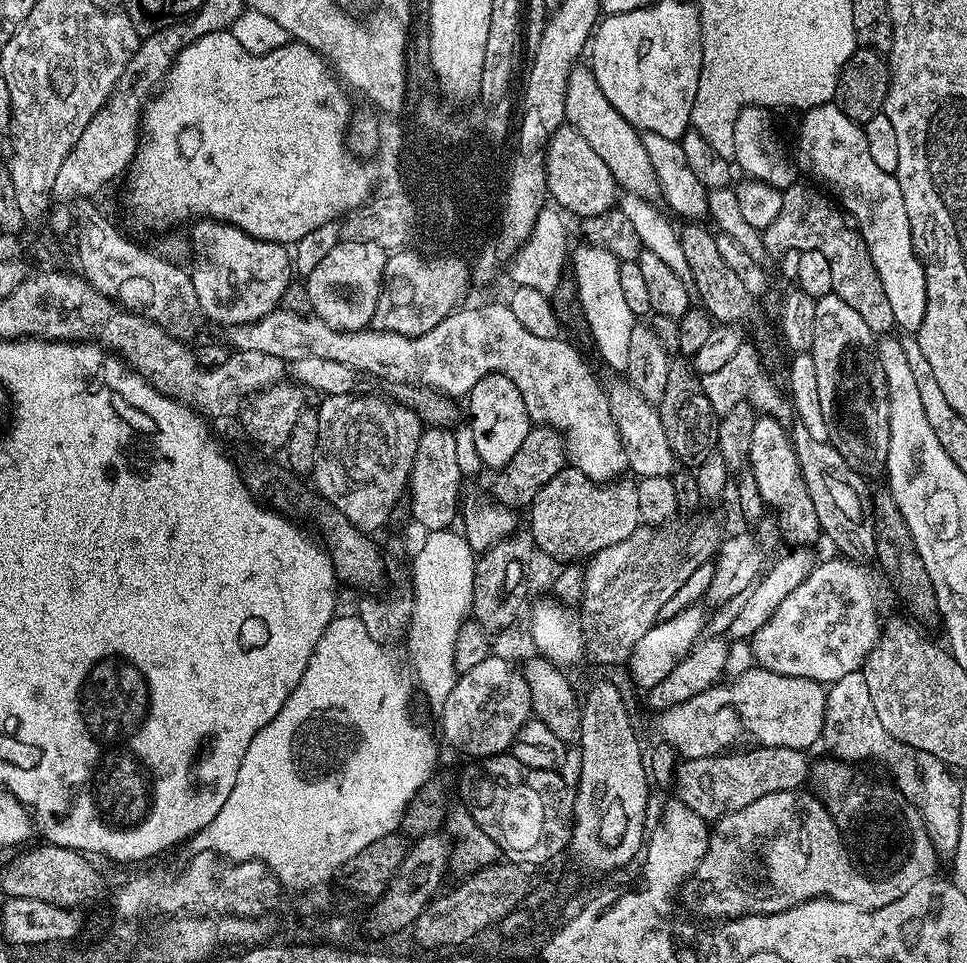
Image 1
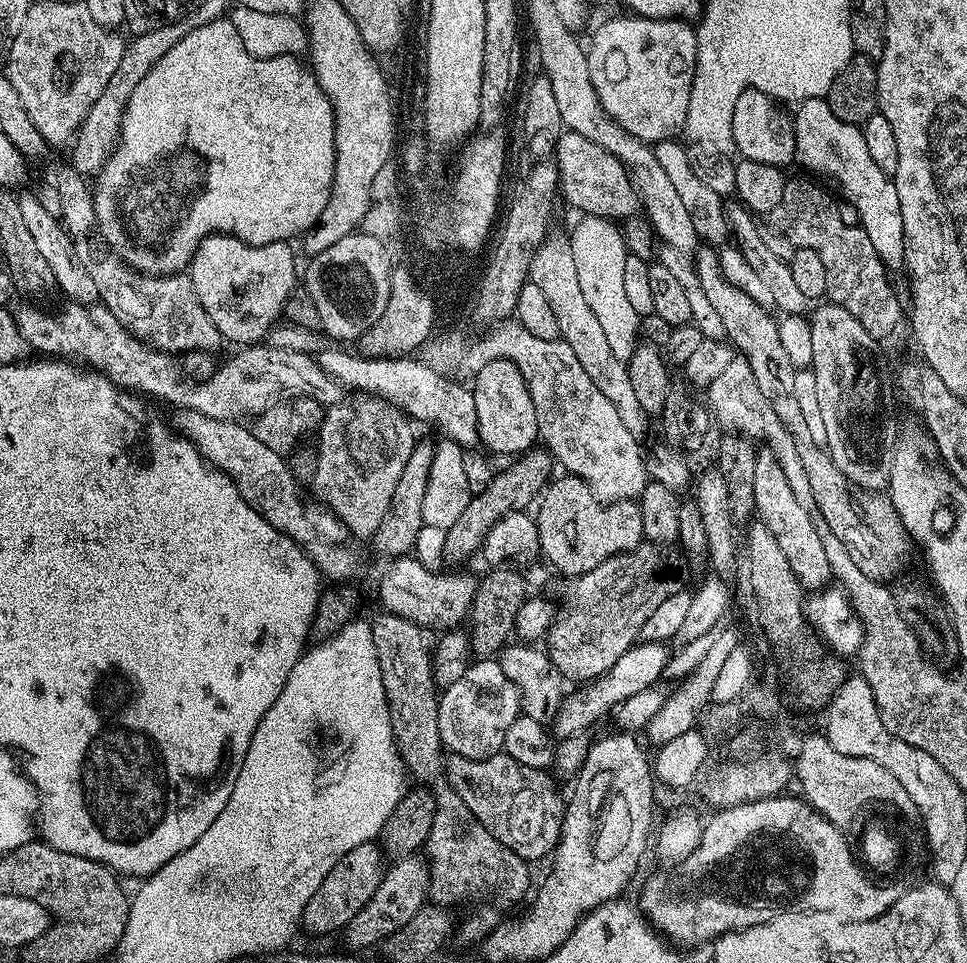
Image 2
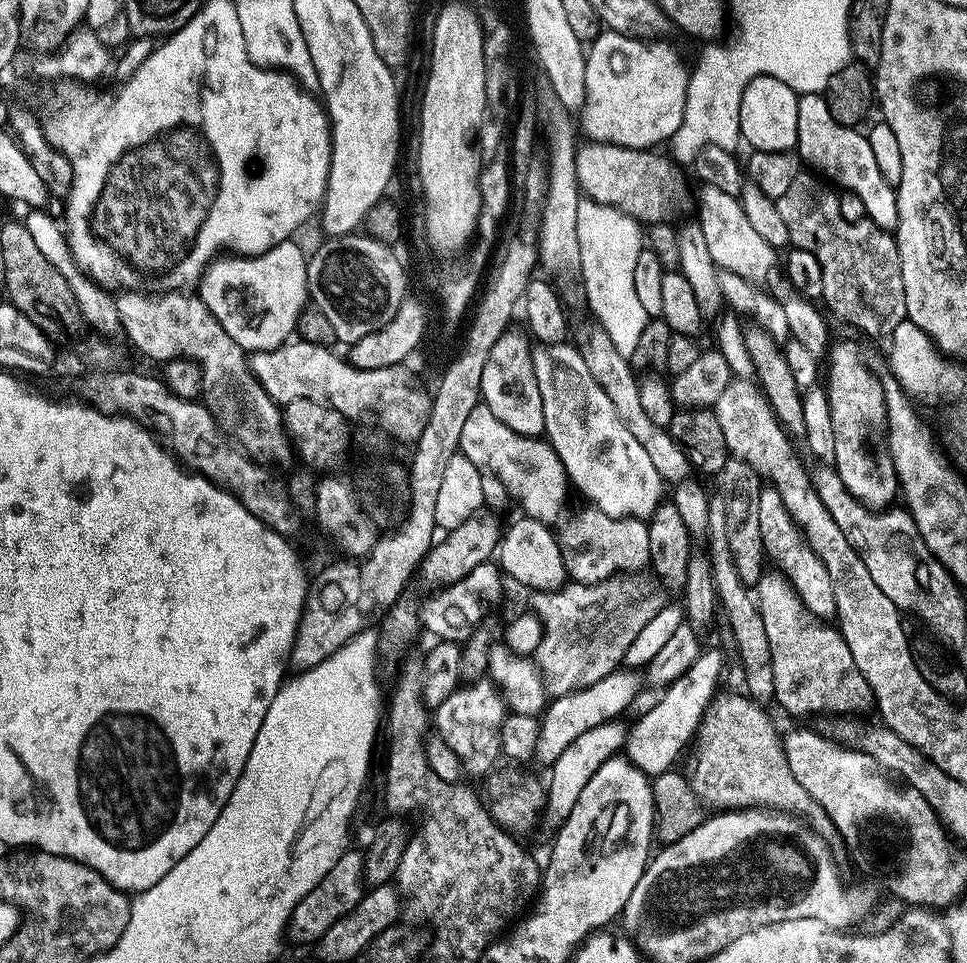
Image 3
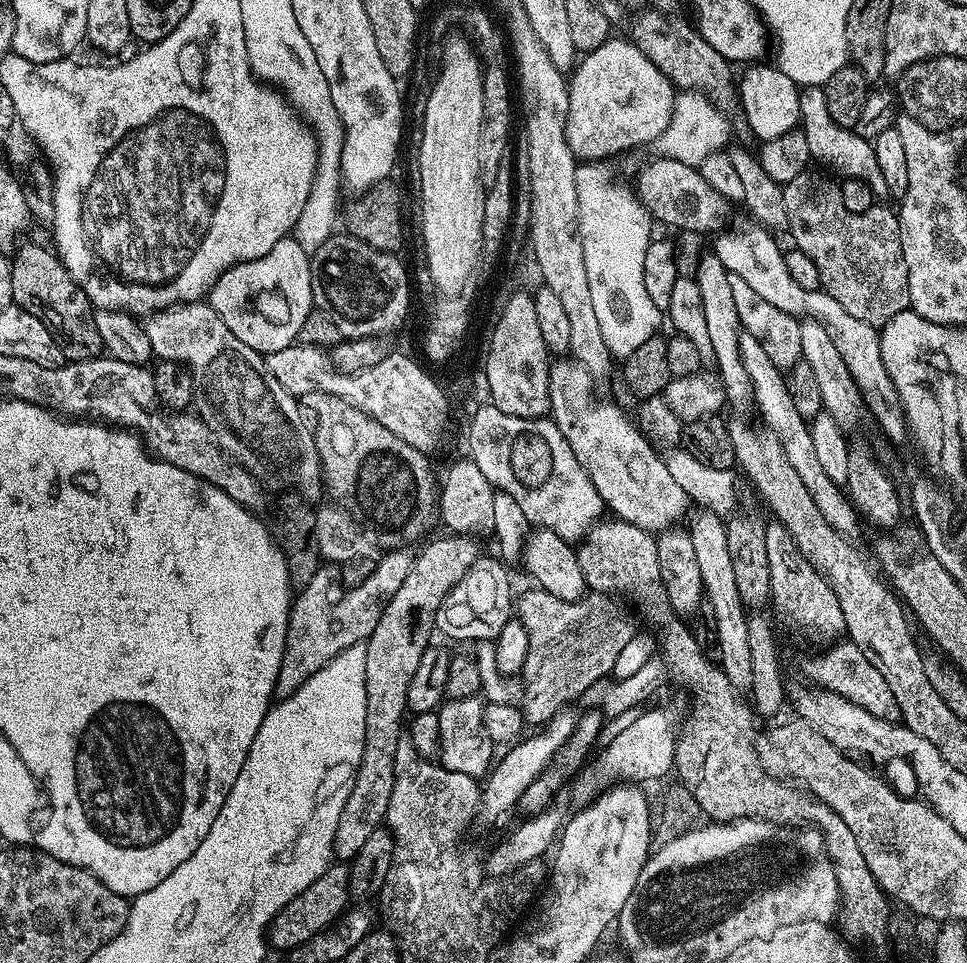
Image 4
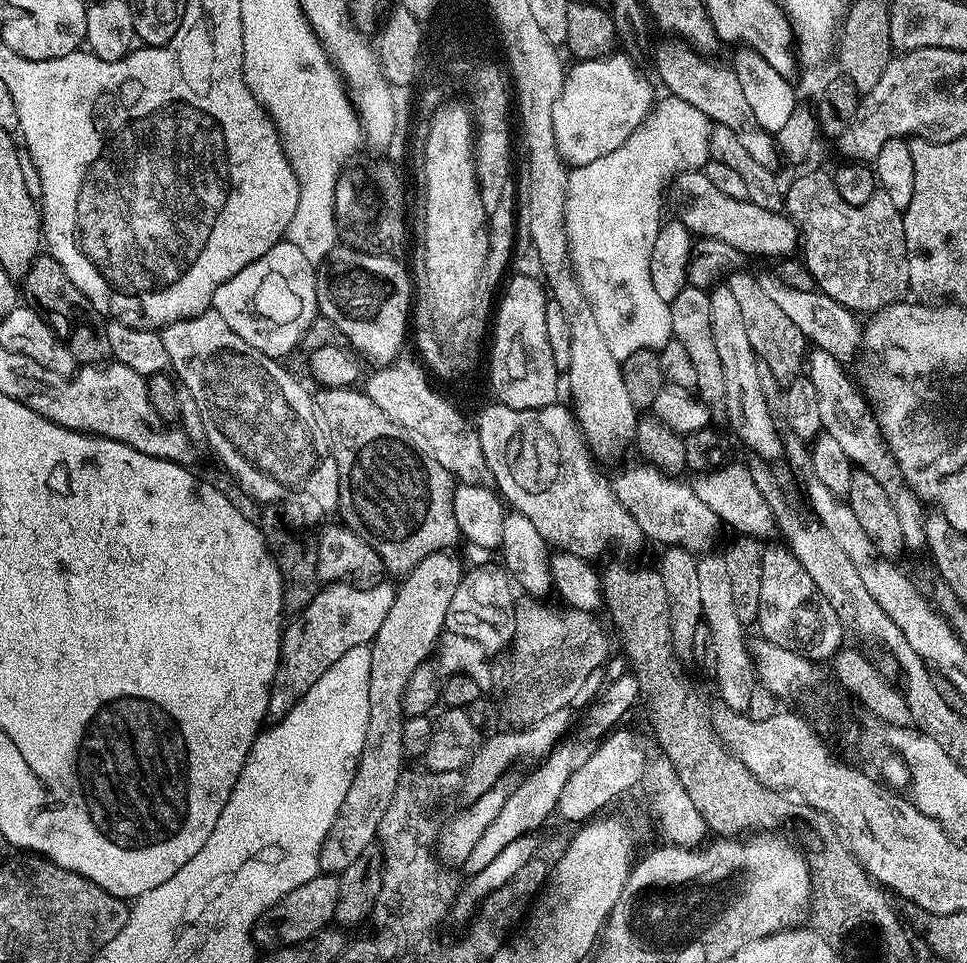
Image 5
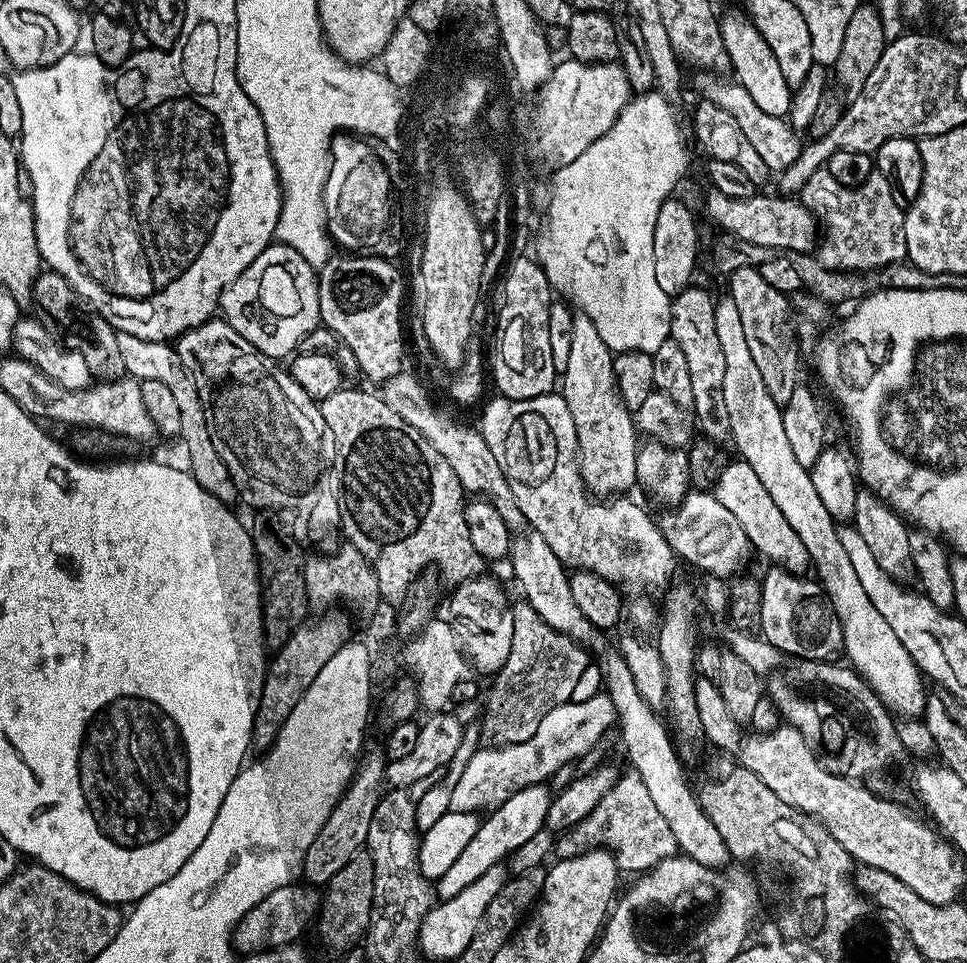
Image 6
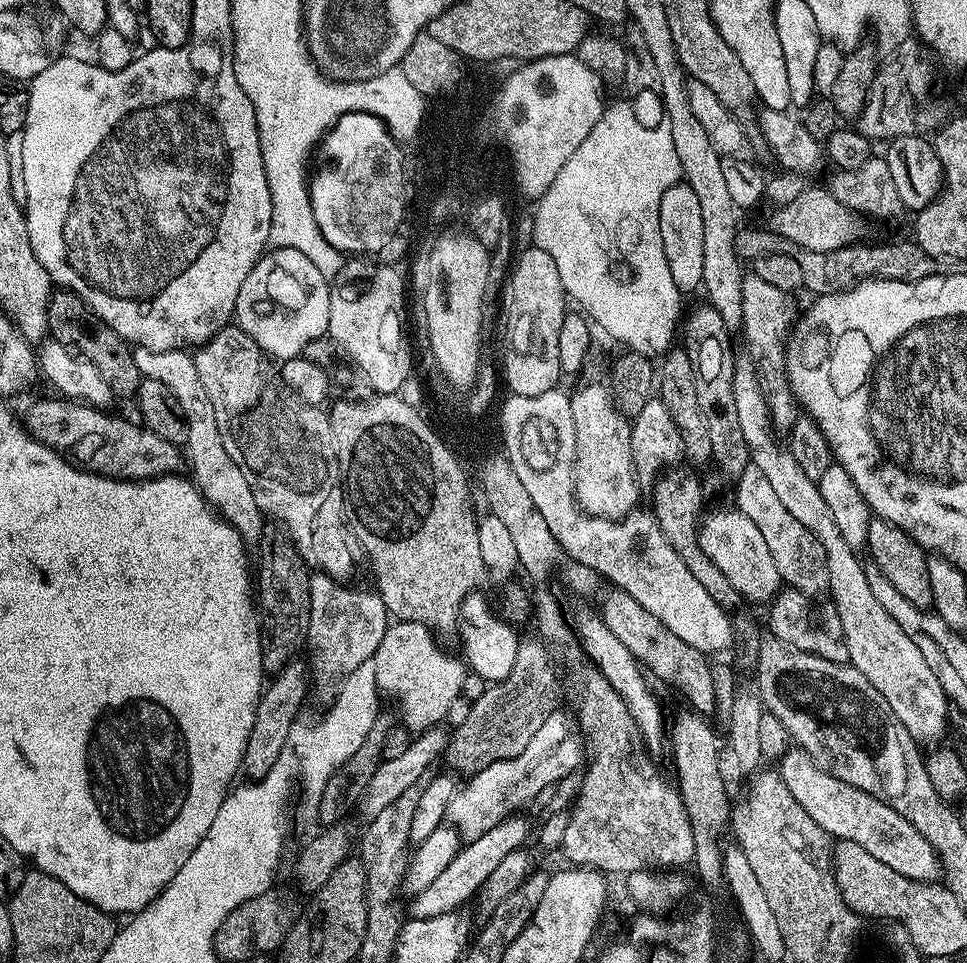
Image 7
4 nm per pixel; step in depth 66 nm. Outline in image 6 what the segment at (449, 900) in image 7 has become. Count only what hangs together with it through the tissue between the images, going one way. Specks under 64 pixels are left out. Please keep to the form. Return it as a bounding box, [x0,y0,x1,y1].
[436,783,554,900]

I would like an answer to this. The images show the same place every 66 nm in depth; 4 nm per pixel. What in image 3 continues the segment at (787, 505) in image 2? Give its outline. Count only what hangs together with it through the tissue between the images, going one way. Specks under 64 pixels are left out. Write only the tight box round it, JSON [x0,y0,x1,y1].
[759,486,835,618]

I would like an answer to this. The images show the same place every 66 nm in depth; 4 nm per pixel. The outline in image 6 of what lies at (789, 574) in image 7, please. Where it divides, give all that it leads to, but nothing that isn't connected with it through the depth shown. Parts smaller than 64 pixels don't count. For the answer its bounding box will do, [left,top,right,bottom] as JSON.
[714,459,810,574]

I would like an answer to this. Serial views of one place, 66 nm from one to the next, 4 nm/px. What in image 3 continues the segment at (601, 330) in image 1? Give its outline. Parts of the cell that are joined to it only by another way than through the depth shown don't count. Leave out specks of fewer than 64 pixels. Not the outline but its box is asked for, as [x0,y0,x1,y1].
[578,199,650,356]

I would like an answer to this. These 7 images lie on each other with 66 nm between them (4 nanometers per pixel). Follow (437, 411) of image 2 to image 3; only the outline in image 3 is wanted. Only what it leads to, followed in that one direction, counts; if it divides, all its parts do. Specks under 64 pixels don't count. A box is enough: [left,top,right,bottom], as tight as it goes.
[459,402,570,526]

